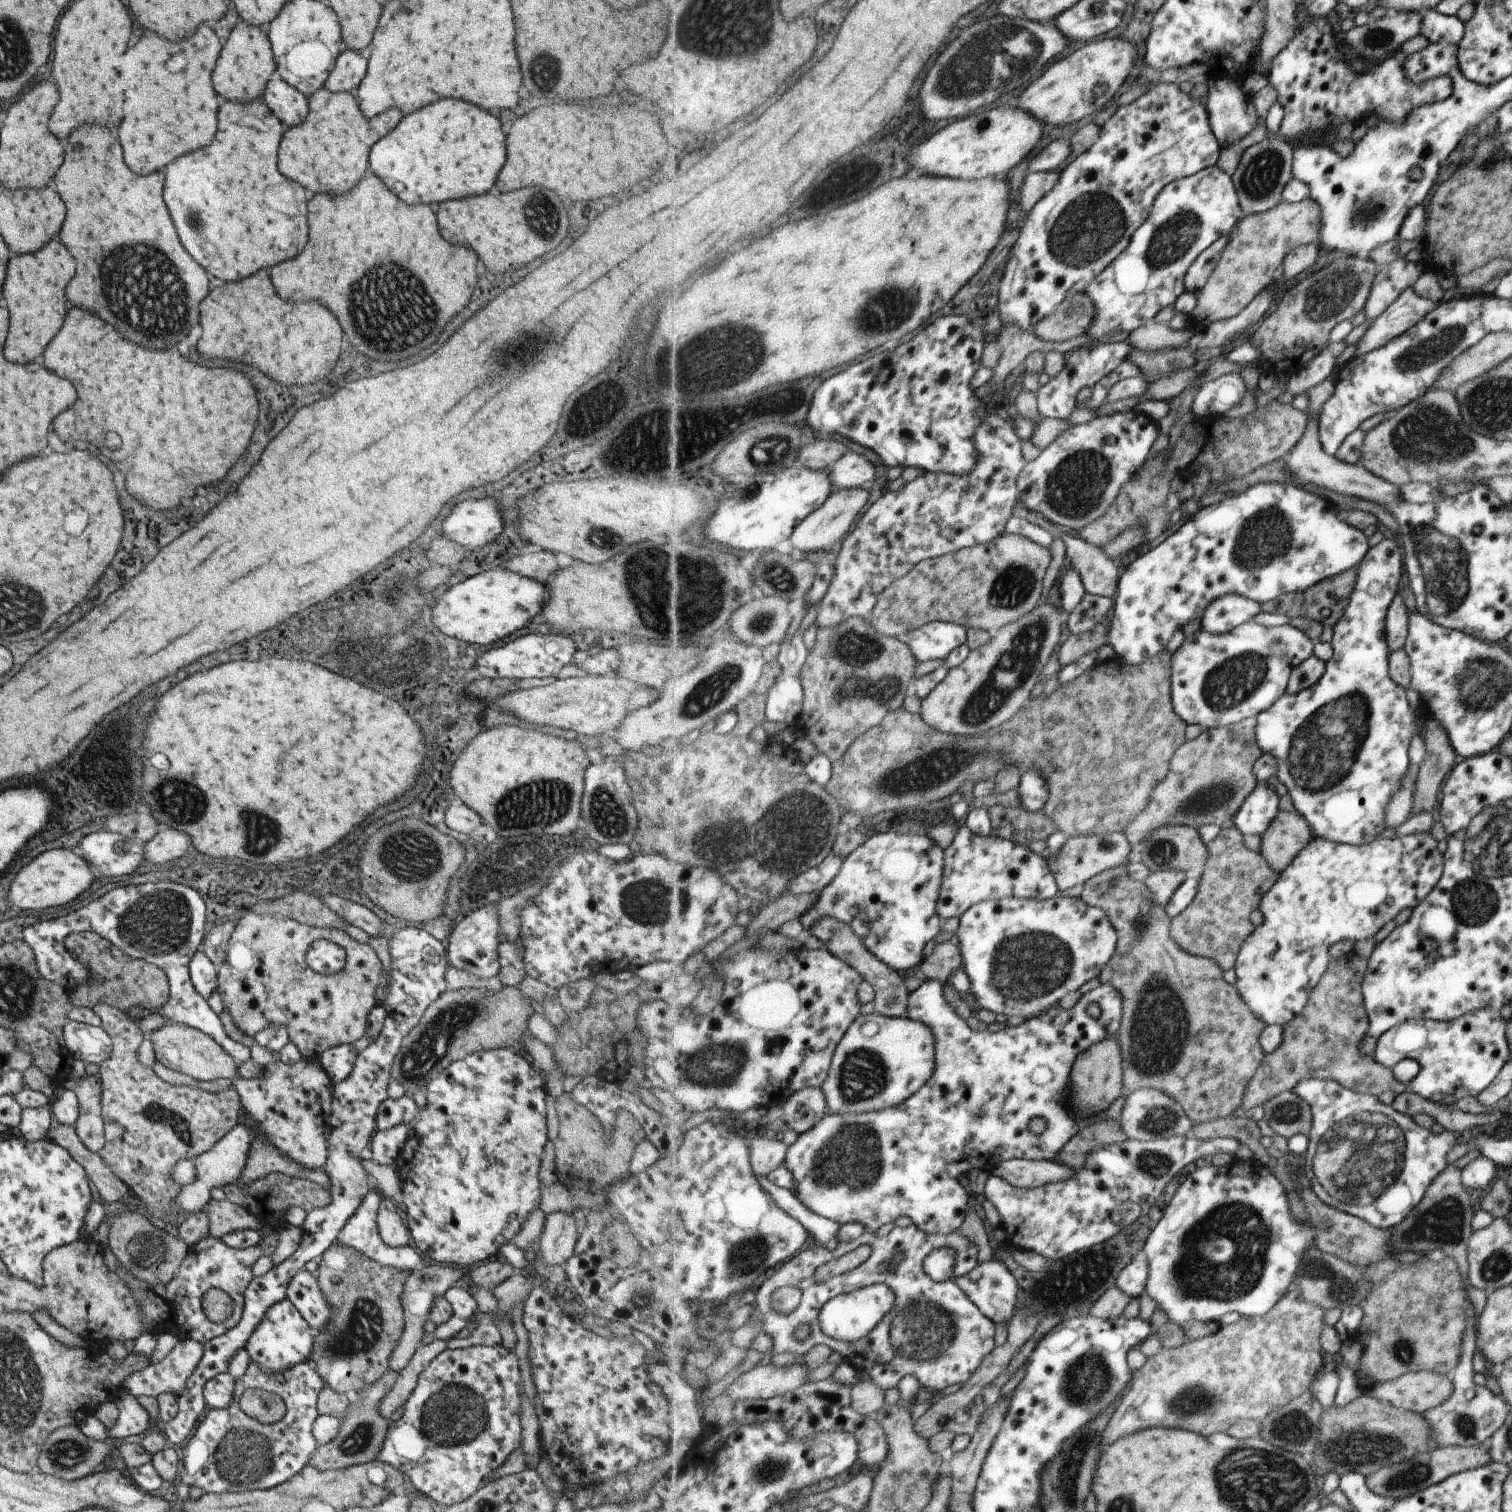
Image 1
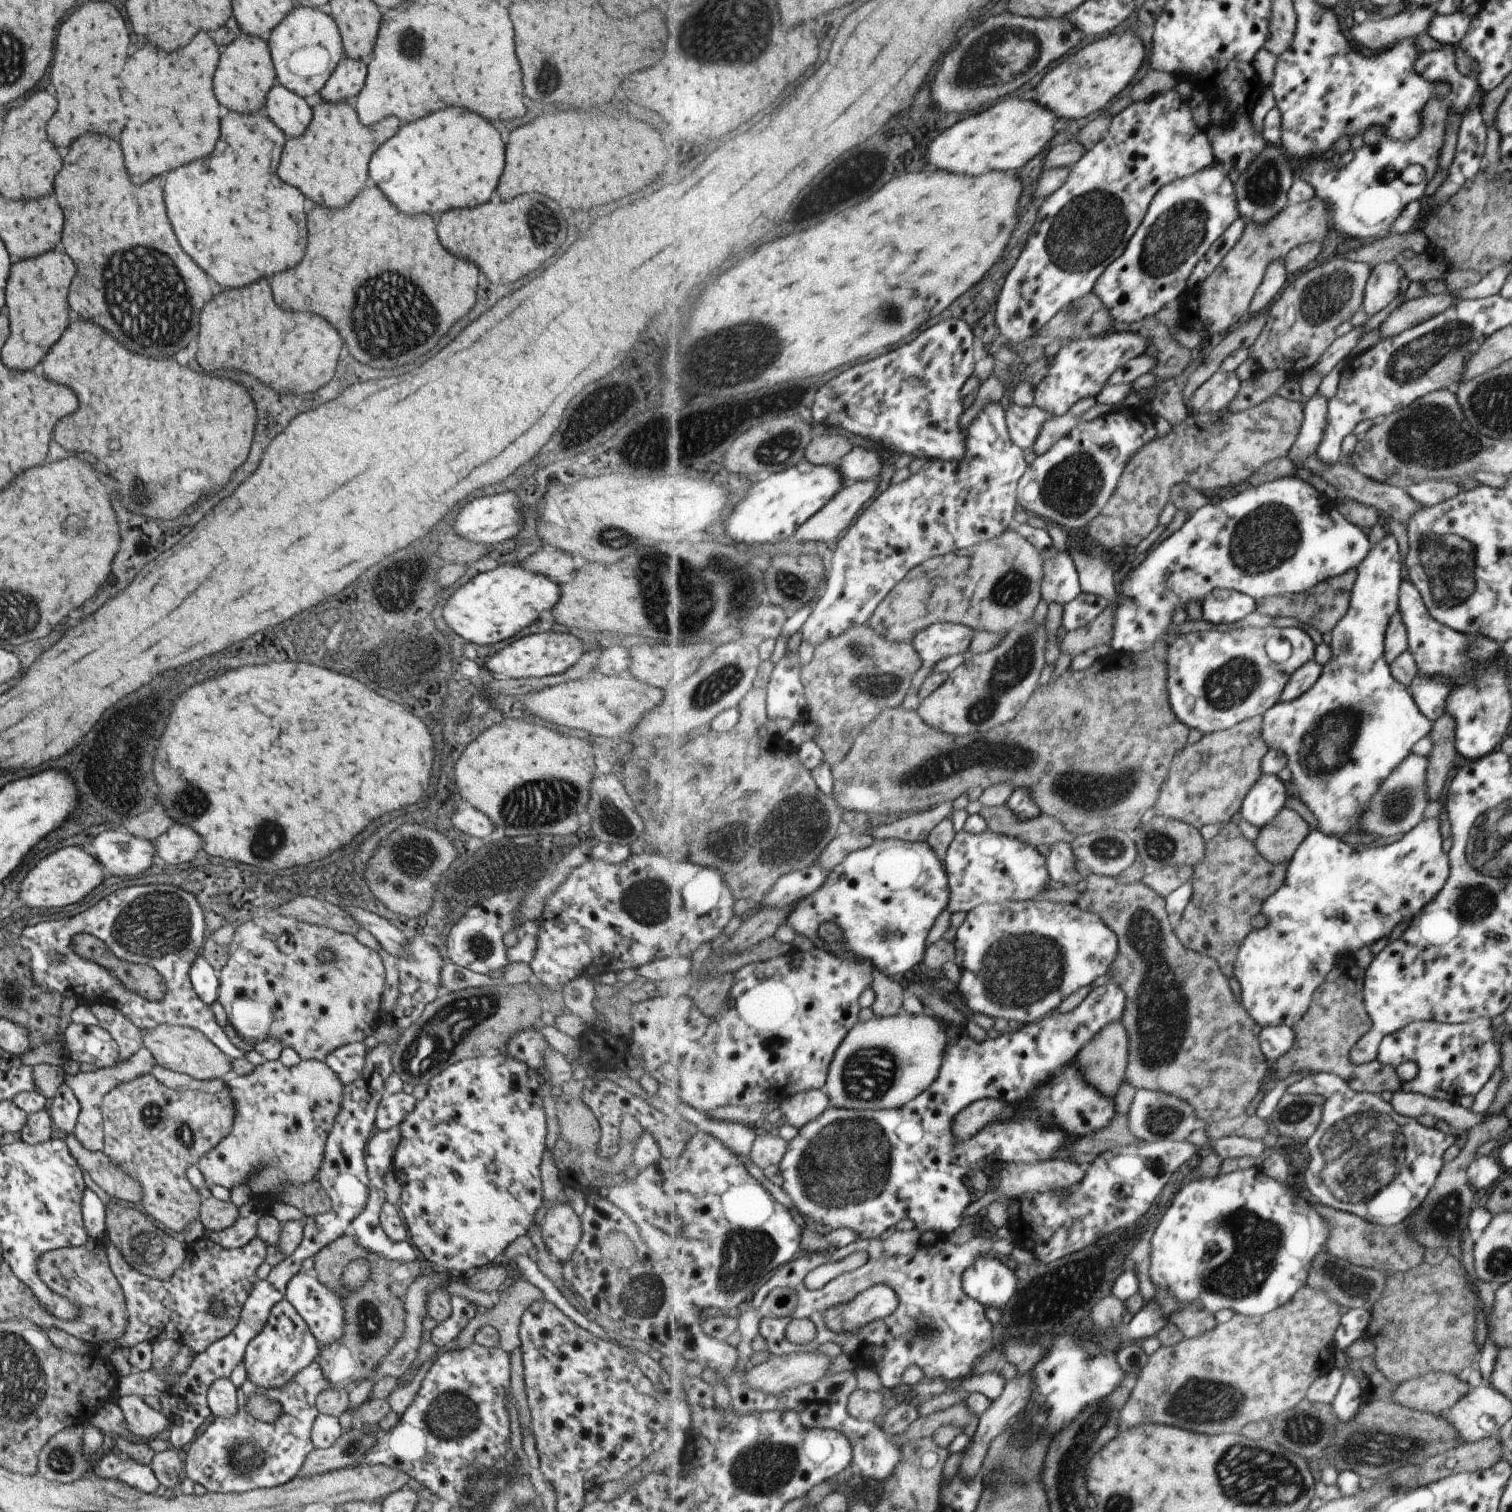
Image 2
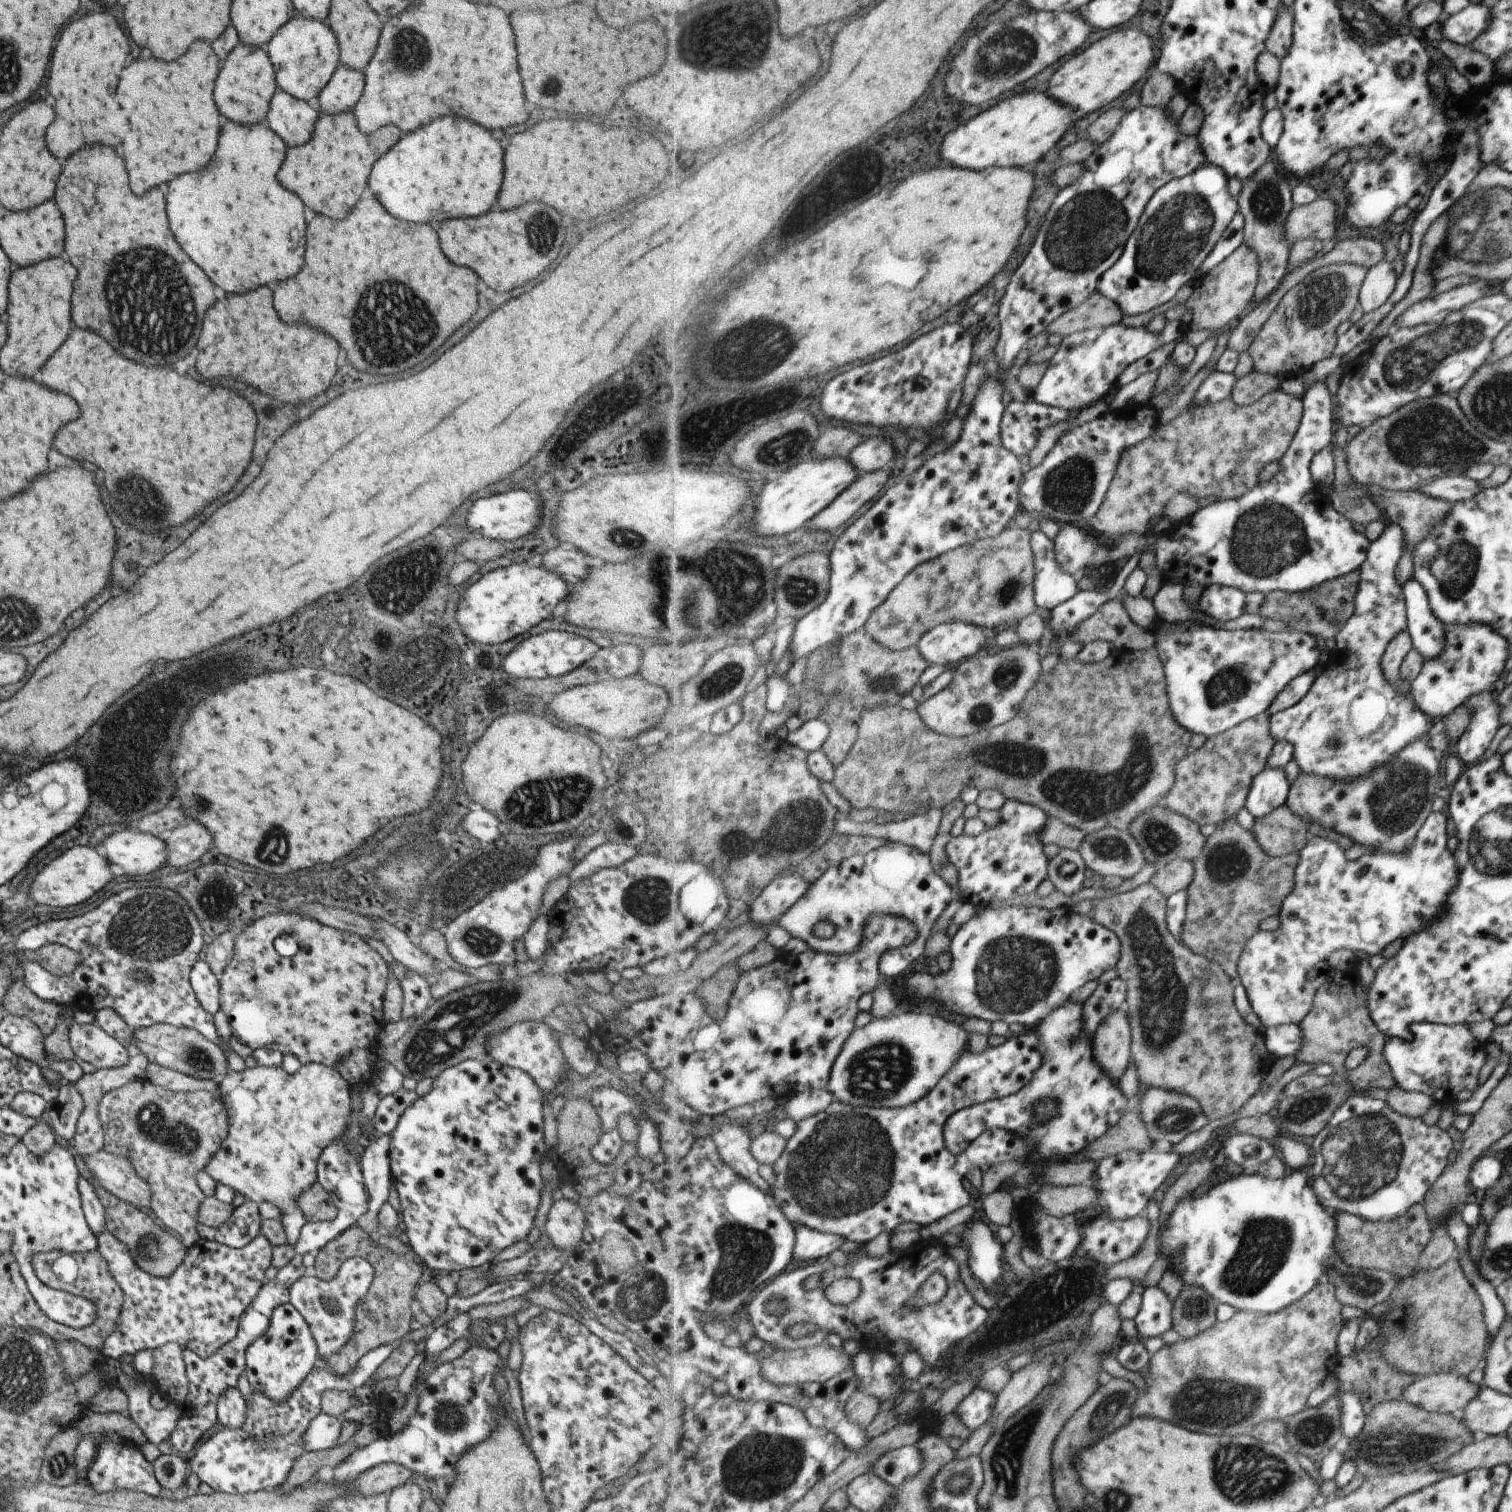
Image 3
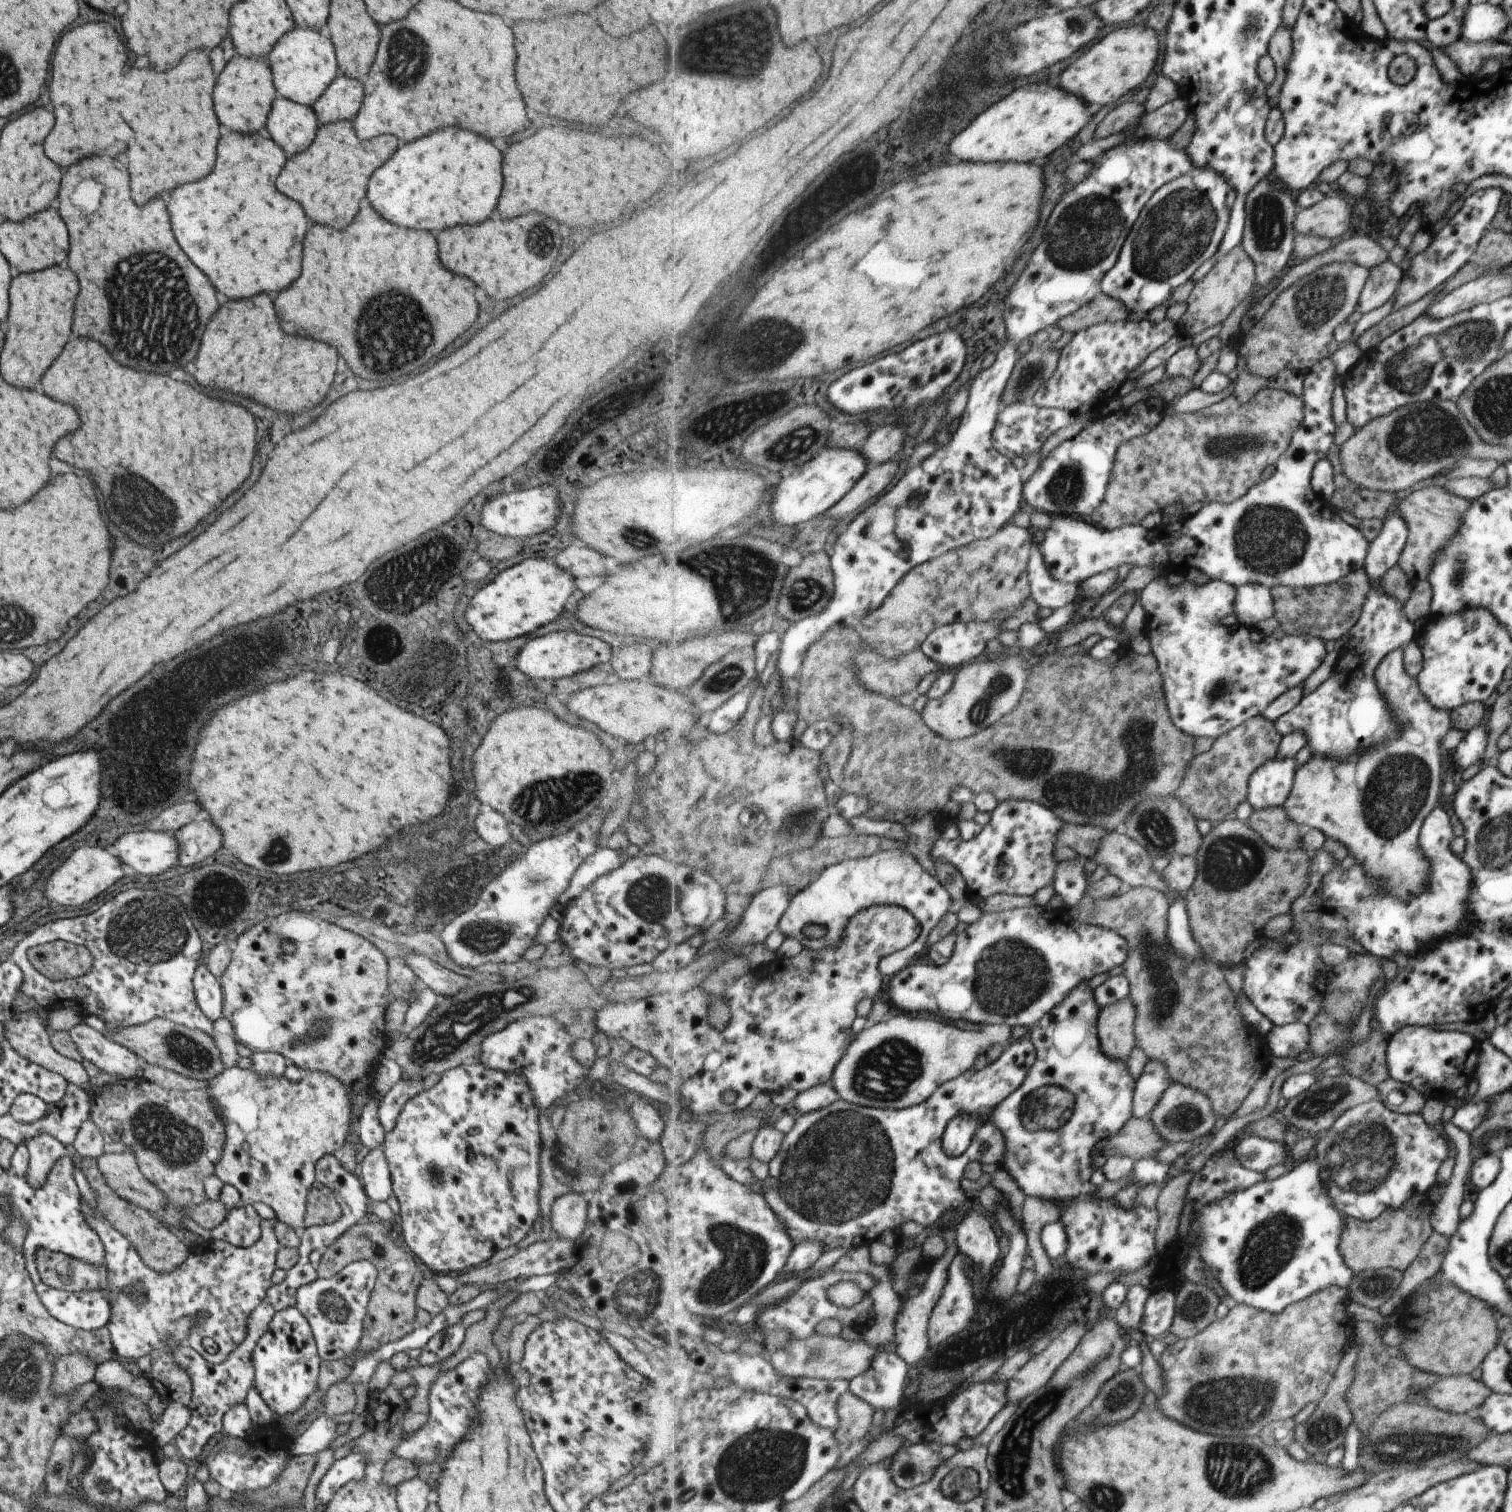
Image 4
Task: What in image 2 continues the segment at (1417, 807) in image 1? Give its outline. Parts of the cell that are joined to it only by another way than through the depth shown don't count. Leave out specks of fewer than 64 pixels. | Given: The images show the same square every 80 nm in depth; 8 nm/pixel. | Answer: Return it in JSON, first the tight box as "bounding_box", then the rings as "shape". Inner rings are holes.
{"bounding_box":[1427,713,1458,801],"shape":[[[1445,713],[1432,721],[1432,729],[1429,736],[1433,741],[1433,747],[1428,758],[1427,786],[1429,801],[1439,798],[1441,788],[1447,780],[1449,768],[1458,762],[1454,747],[1454,730],[1456,722],[1454,718]]]}

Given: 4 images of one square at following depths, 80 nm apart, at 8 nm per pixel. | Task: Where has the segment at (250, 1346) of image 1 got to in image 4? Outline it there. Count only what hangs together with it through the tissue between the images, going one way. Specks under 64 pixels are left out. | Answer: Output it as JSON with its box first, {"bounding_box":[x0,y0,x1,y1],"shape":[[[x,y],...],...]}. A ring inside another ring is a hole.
{"bounding_box":[251,1307,319,1416],"shape":[[[294,1307],[275,1312],[267,1331],[255,1342],[251,1352],[252,1386],[273,1414],[285,1416],[295,1412],[303,1400],[317,1388],[319,1362],[309,1324]]]}

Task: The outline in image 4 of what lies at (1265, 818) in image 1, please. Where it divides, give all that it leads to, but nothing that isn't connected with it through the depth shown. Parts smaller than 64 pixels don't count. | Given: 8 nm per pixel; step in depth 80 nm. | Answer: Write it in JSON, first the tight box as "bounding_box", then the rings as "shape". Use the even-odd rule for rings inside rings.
{"bounding_box":[1248,758,1301,810],"shape":[[[1275,758],[1261,766],[1250,782],[1248,802],[1254,810],[1285,805],[1301,767],[1297,758]]]}

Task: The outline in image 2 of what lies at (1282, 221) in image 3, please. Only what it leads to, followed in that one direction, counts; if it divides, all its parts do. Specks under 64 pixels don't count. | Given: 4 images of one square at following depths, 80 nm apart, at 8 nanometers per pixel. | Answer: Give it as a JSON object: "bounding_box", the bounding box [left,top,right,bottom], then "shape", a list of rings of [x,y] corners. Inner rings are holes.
{"bounding_box":[1235,144,1296,315],"shape":[[[1268,144],[1260,157],[1257,157],[1246,171],[1240,173],[1235,183],[1236,193],[1240,203],[1240,213],[1248,221],[1265,225],[1277,218],[1277,215],[1283,213],[1290,205],[1288,194],[1296,176],[1291,170],[1289,160],[1281,145]],[[1285,258],[1273,261],[1268,266],[1267,276],[1257,289],[1256,296],[1253,297],[1249,315],[1256,315],[1267,310],[1271,300],[1280,296],[1279,292],[1283,290],[1285,282],[1287,282],[1287,272]]]}

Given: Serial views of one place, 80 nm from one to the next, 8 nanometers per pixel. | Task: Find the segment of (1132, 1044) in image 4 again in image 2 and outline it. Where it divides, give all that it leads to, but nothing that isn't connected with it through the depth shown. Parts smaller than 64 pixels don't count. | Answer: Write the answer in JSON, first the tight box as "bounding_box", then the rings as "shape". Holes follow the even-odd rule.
{"bounding_box":[1076,1020,1129,1096],"shape":[[[1122,1020],[1109,1025],[1107,1029],[1101,1030],[1100,1034],[1093,1037],[1093,1040],[1080,1050],[1076,1058],[1088,1083],[1096,1086],[1103,1094],[1115,1096],[1119,1092],[1121,1082],[1126,1080],[1129,1066],[1129,1045],[1129,1033]]]}

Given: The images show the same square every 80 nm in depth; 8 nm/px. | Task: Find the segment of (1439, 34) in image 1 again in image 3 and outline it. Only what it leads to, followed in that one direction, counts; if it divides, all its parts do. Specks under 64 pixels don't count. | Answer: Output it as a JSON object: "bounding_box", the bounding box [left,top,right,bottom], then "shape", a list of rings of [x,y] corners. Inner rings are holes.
{"bounding_box":[1438,3,1492,46],"shape":[[[1469,3],[1465,8],[1443,20],[1438,29],[1444,39],[1469,46],[1484,30],[1492,18],[1491,7],[1481,3]]]}

